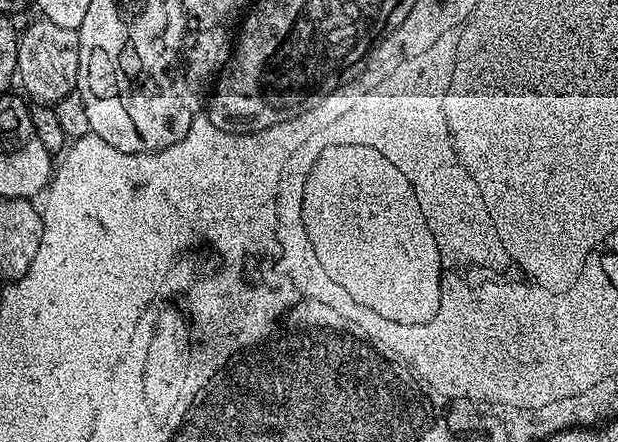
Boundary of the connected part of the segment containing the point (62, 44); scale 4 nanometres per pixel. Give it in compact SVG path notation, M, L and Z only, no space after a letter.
M38 21L27 31L22 31L17 56L17 82L23 85L22 93L32 103L54 106L65 100L65 96L76 93L79 84L79 35L69 28L61 28L61 24Z

